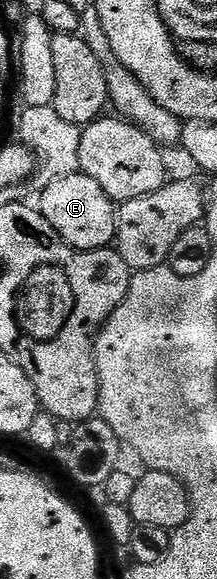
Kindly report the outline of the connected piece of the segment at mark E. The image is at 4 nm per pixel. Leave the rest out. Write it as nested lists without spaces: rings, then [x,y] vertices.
[[[82,171],[58,178],[41,189],[40,211],[46,223],[75,252],[87,252],[107,247],[114,238],[116,204],[104,194],[104,189]]]

